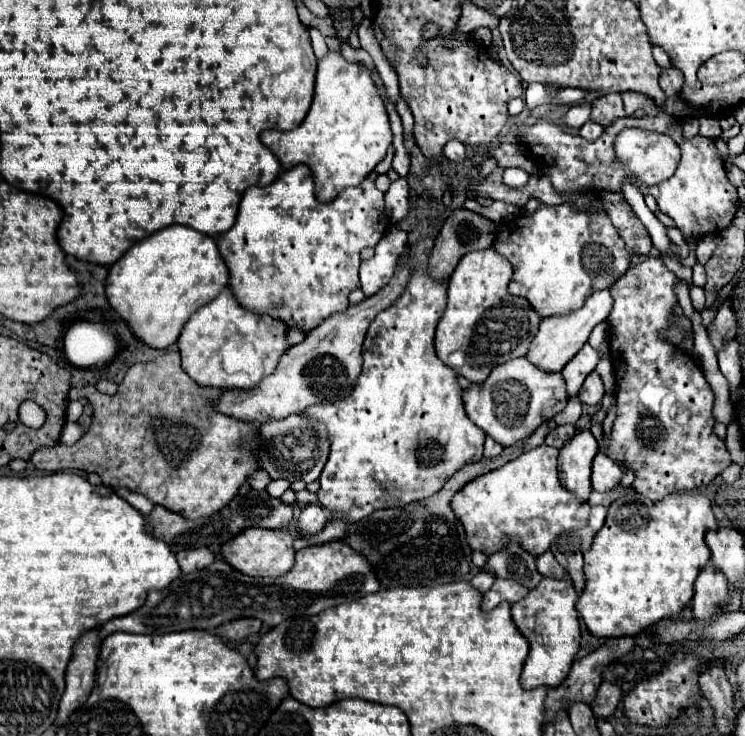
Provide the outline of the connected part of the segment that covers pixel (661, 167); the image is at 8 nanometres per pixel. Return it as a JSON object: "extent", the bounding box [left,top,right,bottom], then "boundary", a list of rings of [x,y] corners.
{"extent":[614,128,680,186],"boundary":[[[639,128],[622,130],[614,140],[614,152],[616,152],[616,160],[628,172],[632,172],[638,180],[642,180],[646,186],[656,186],[656,184],[668,180],[676,172],[676,166],[680,162],[680,148],[676,146],[676,142],[670,136]]]}

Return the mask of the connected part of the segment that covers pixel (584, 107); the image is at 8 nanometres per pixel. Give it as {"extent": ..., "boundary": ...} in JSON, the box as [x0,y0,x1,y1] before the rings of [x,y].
{"extent":[564,104,592,128],"boundary":[[[576,104],[572,106],[566,116],[564,116],[564,124],[572,126],[572,128],[580,128],[584,122],[590,120],[590,112],[592,112],[592,106],[590,104]]]}

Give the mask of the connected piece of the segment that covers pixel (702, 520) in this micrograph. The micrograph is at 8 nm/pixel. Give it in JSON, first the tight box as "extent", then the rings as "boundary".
{"extent":[576,492,718,638],"boundary":[[[630,492],[614,500],[608,508],[604,528],[594,536],[592,548],[584,552],[586,590],[582,592],[576,608],[590,634],[600,638],[640,634],[644,628],[676,616],[692,600],[694,582],[704,564],[710,560],[710,550],[704,536],[712,528],[718,528],[718,520],[712,512],[710,500],[704,494],[670,494],[658,502],[652,502],[636,492]]]}

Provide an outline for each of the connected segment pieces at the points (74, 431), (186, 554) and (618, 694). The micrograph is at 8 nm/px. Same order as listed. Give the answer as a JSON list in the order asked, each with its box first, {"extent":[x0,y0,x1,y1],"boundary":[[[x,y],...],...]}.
[{"extent":[60,422,82,446],"boundary":[[[66,422],[66,424],[64,424],[64,430],[62,430],[62,436],[60,436],[60,442],[70,446],[70,444],[74,444],[80,436],[82,436],[82,428],[80,428],[76,422]]]},{"extent":[176,548,214,574],"boundary":[[[186,548],[186,550],[180,550],[176,558],[184,574],[196,572],[214,562],[214,554],[208,548]]]},{"extent":[590,682,622,718],"boundary":[[[602,682],[598,688],[598,694],[596,694],[596,700],[590,704],[590,708],[592,708],[594,716],[606,718],[616,710],[620,700],[622,700],[622,688],[614,682]]]}]

